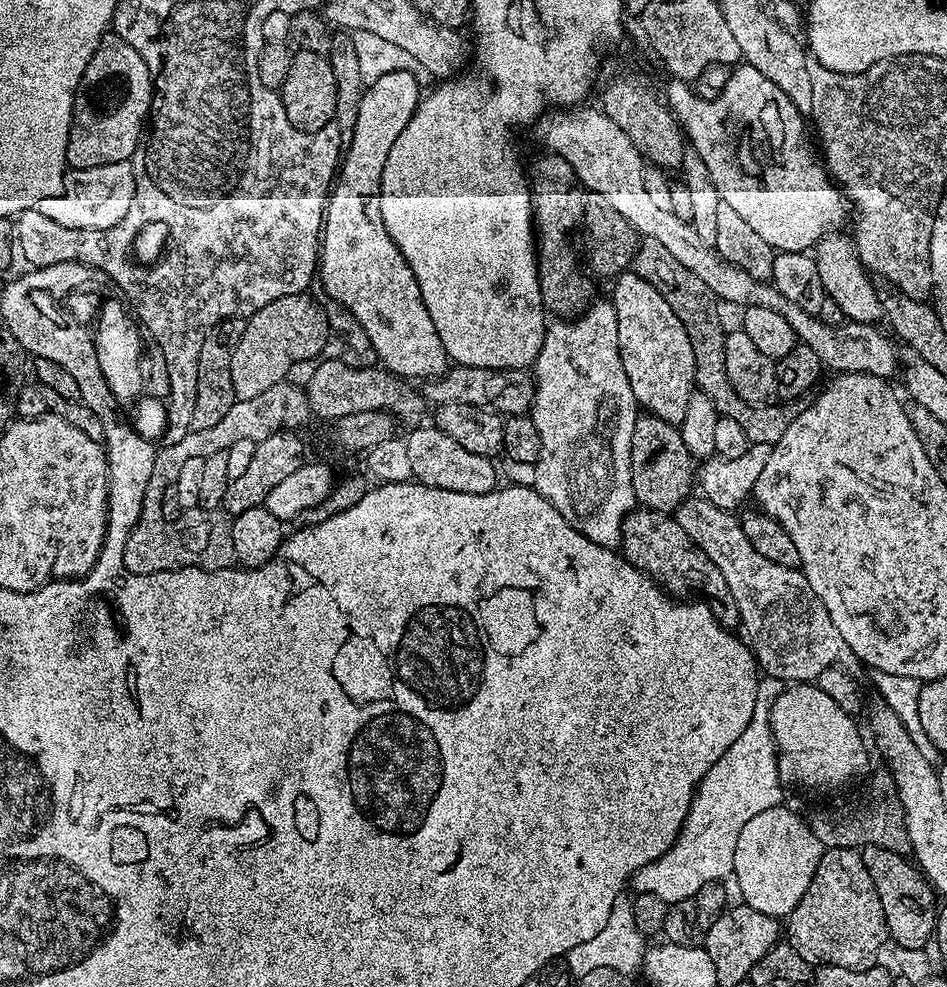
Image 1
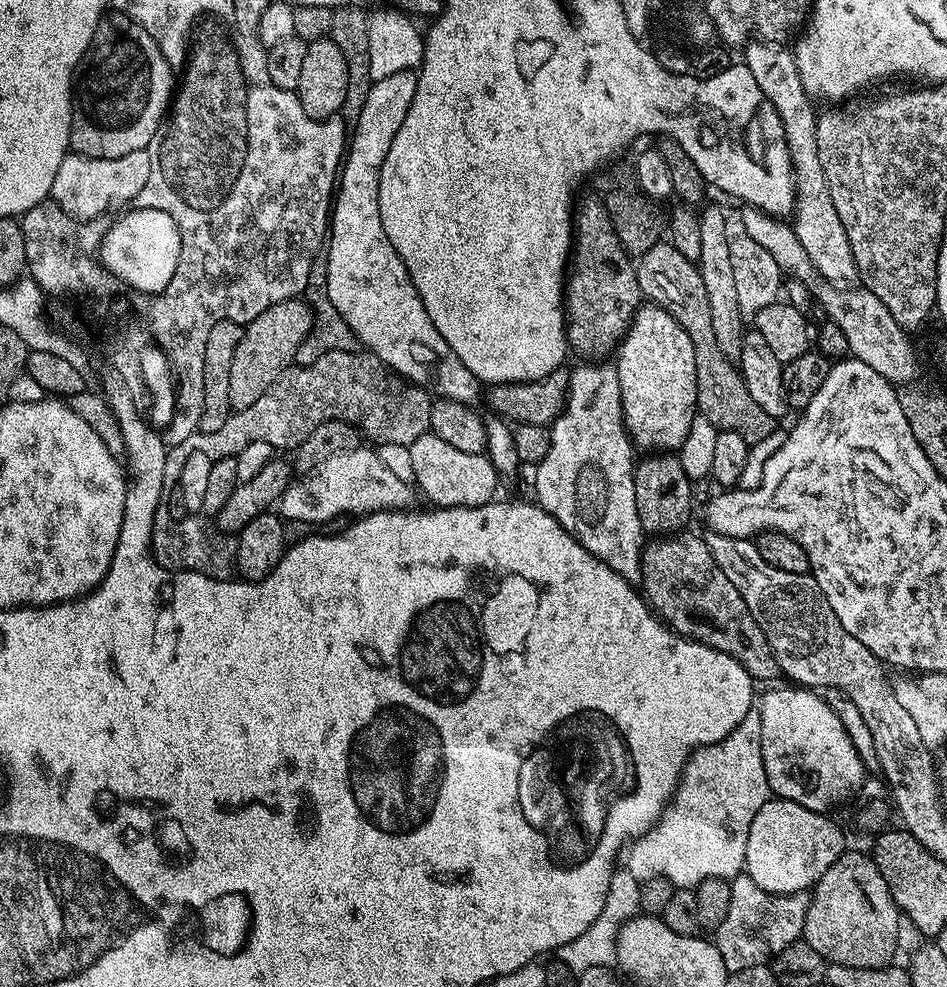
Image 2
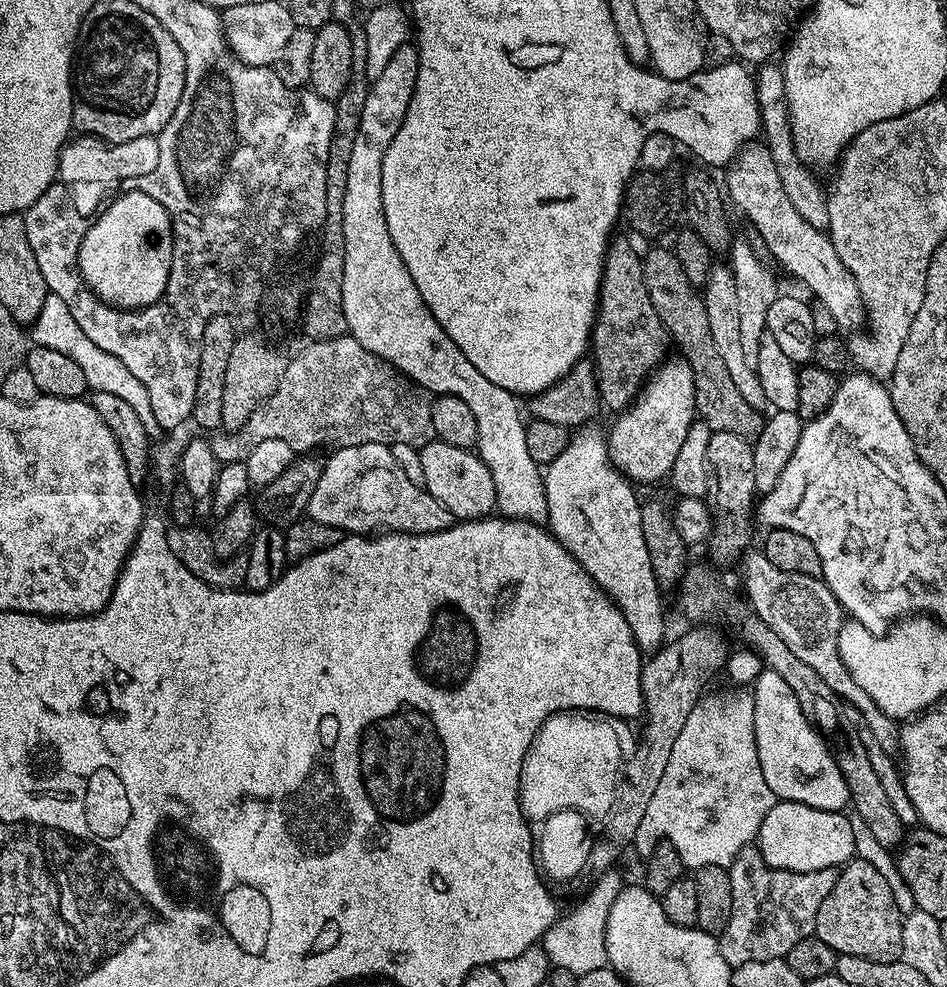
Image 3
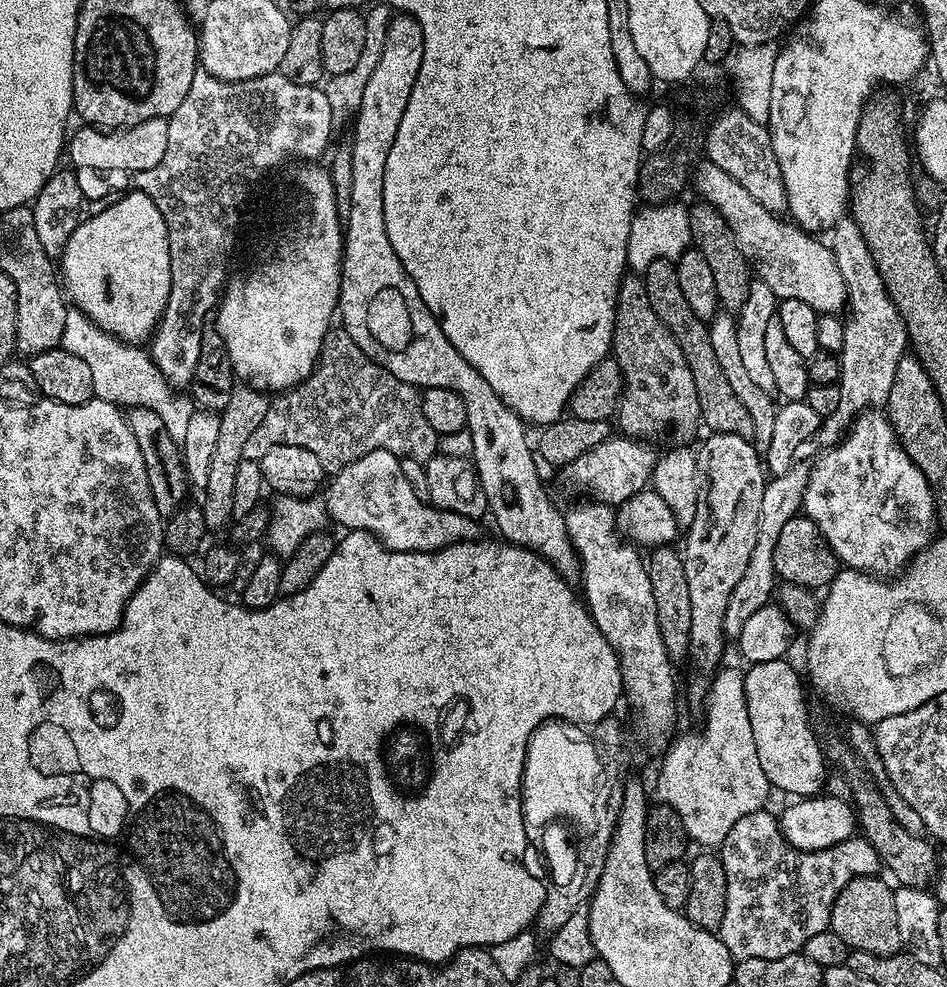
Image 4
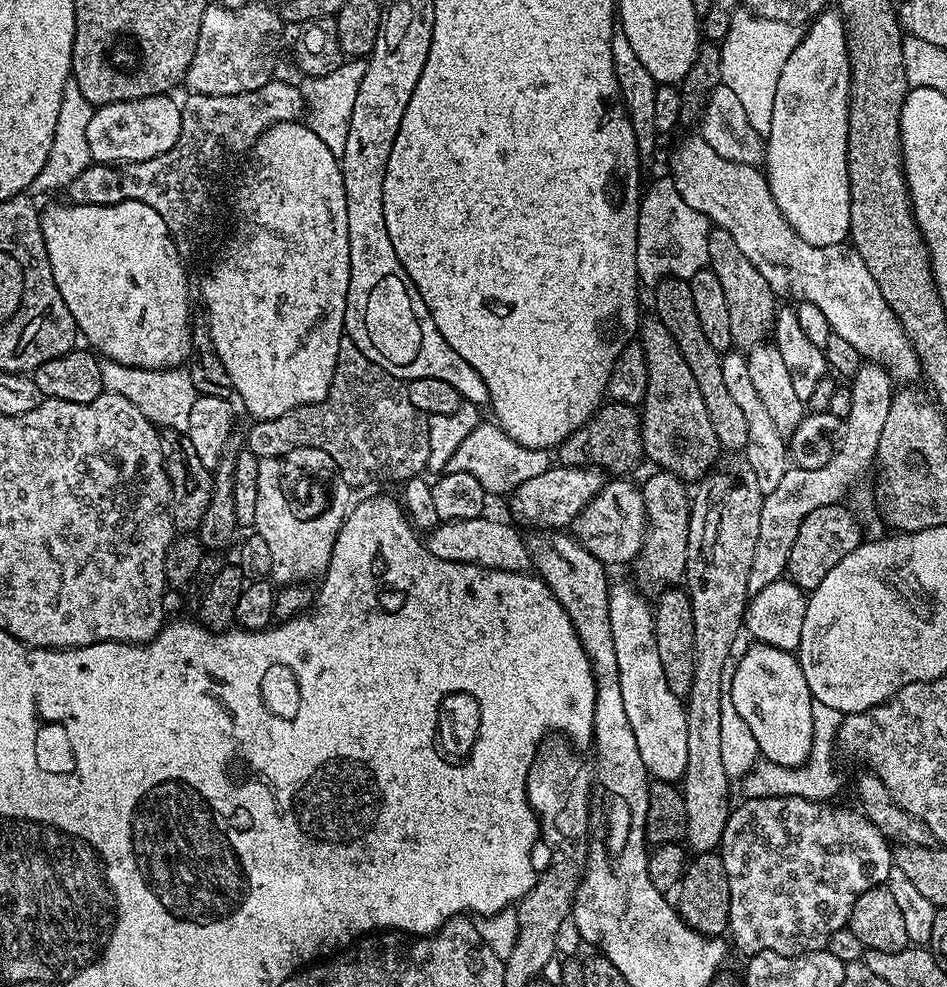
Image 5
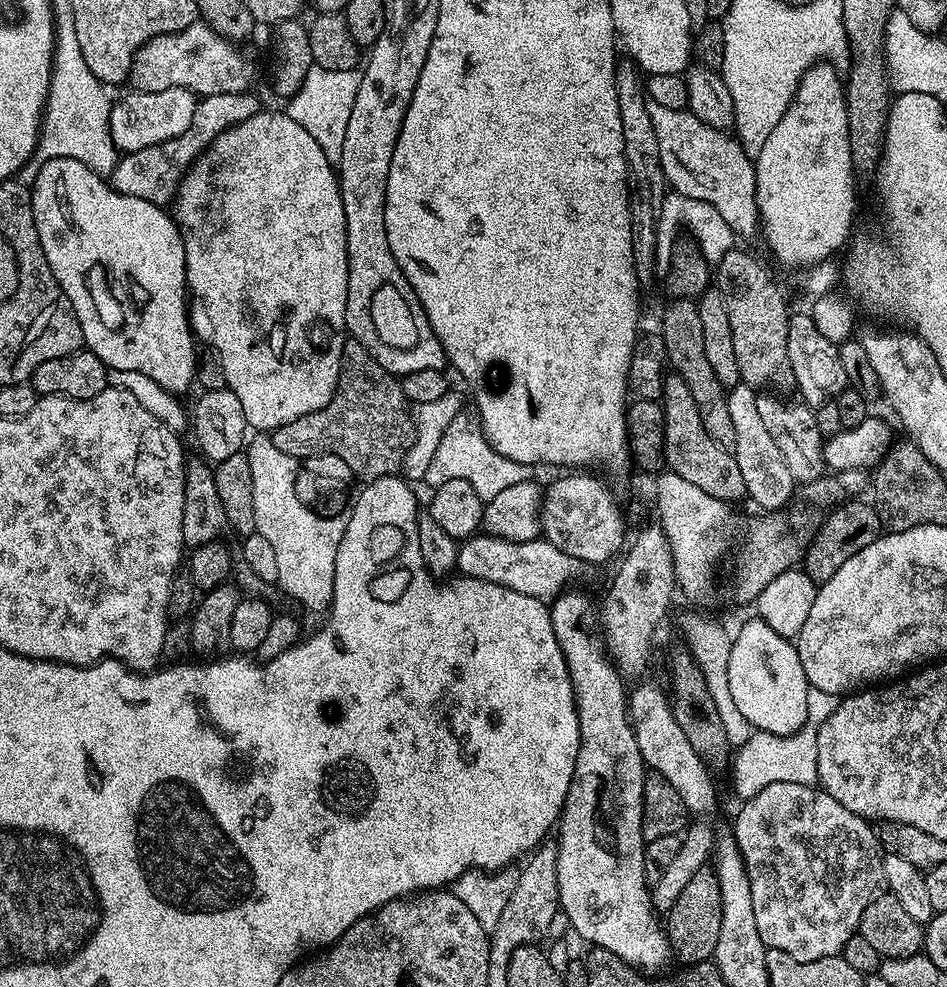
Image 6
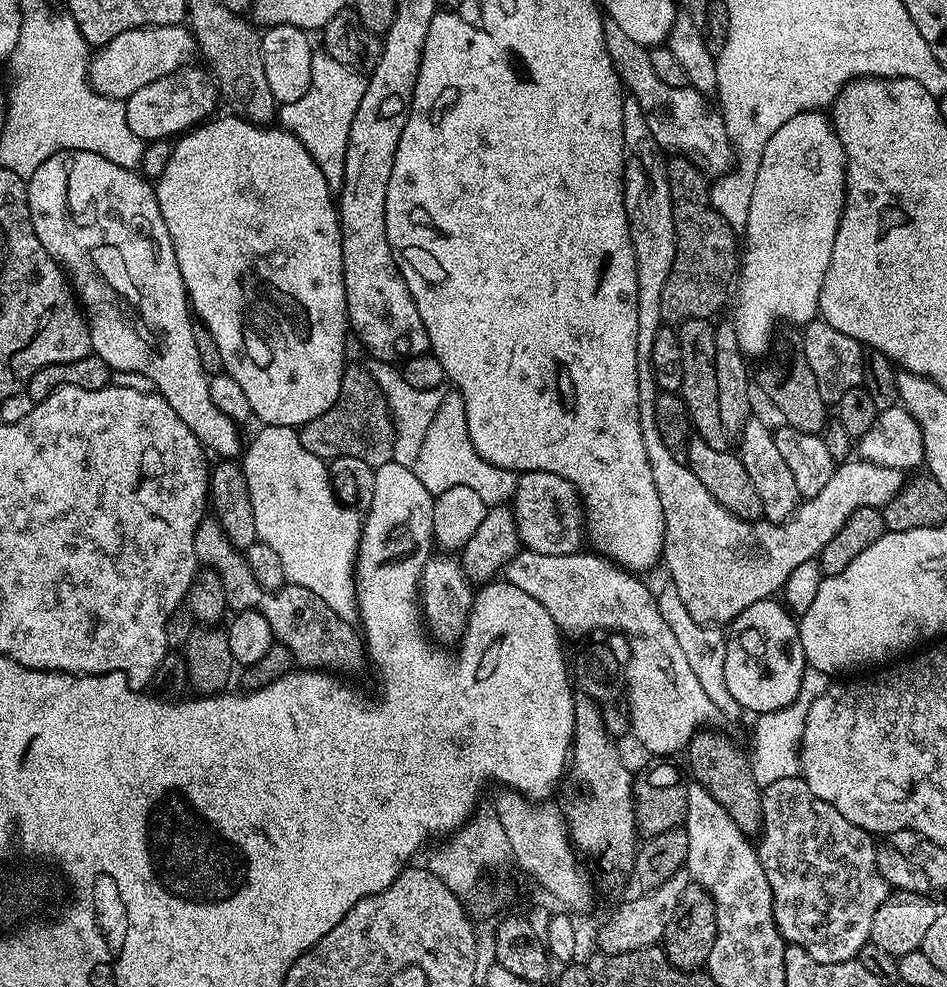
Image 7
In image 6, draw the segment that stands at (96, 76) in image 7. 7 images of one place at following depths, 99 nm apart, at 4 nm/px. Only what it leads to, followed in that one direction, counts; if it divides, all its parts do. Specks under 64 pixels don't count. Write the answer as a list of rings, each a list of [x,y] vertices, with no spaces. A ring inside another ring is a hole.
[[[197,22],[181,32],[152,36],[132,60],[130,84],[135,91],[153,92],[185,88],[197,97],[214,94],[247,93],[252,84],[252,68],[233,41],[215,32],[209,24]]]

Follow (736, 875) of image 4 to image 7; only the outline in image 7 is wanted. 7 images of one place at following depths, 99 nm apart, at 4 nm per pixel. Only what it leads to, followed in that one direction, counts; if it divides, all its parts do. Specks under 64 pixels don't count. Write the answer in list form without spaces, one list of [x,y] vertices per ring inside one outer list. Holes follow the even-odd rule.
[[[799,775],[779,779],[762,788],[762,831],[755,850],[760,856],[766,882],[770,884],[774,922],[788,944],[797,944],[814,962],[846,962],[859,957],[862,946],[870,942],[874,913],[890,894],[888,883],[878,874],[877,841],[873,833],[846,822],[830,802],[822,802]]]

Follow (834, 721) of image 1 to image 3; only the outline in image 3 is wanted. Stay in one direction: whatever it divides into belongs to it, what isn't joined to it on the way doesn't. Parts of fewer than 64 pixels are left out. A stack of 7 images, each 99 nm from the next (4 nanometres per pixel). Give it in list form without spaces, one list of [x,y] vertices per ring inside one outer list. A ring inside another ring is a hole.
[[[764,670],[751,685],[750,695],[754,702],[754,738],[758,746],[758,762],[762,766],[762,778],[766,778],[766,786],[770,786],[777,801],[804,803],[806,806],[814,807],[815,810],[844,812],[849,807],[850,801],[846,780],[842,778],[842,770],[838,770],[823,736],[813,728],[806,714],[802,714],[802,706],[798,706],[794,690],[786,686],[781,676]]]

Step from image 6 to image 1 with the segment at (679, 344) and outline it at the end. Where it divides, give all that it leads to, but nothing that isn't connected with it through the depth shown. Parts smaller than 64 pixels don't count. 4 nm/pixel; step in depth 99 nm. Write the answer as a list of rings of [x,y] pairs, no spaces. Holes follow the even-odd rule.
[[[654,238],[641,239],[632,259],[631,271],[637,272],[643,280],[650,282],[650,286],[654,286],[654,290],[658,290],[662,298],[666,298],[670,310],[678,314],[678,322],[682,322],[686,338],[690,338],[690,350],[694,350],[698,391],[706,394],[710,402],[714,402],[721,416],[734,418],[734,422],[742,426],[749,445],[756,443],[774,445],[779,442],[782,434],[786,434],[786,426],[794,422],[798,411],[797,405],[792,402],[769,402],[757,406],[747,404],[745,400],[738,398],[734,386],[730,386],[730,378],[726,378],[724,345],[726,327],[724,328],[723,322],[720,321],[721,305],[706,286],[706,282],[702,282],[702,278],[698,278],[692,271],[686,270],[686,266],[682,266],[682,262],[678,262],[678,258],[673,258],[659,242],[654,242]]]

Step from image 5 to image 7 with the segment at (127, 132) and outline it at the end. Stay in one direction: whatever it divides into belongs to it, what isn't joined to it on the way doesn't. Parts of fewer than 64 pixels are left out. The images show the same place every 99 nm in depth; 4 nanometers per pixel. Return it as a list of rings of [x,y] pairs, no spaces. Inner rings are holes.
[[[196,67],[179,68],[177,72],[158,78],[158,82],[150,82],[150,86],[142,86],[142,90],[124,101],[126,122],[142,141],[179,137],[207,121],[216,112],[214,110],[216,100],[218,104],[218,85],[207,71],[204,73]]]

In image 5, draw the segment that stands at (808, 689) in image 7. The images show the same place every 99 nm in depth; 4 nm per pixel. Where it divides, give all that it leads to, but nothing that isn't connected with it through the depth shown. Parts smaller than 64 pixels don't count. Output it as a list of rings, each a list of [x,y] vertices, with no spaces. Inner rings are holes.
[[[813,700],[811,704],[811,718],[814,722],[811,754],[808,762],[797,768],[778,766],[777,763],[761,761],[752,768],[741,781],[743,797],[804,797],[807,800],[826,802],[832,800],[842,786],[842,778],[836,770],[834,756],[836,754],[837,732],[844,721],[845,713],[833,710],[830,706]]]

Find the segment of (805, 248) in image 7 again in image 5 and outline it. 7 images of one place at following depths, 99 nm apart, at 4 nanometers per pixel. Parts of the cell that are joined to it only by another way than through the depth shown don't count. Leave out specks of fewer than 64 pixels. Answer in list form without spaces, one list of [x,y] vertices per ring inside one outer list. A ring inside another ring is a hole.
[[[825,10],[815,17],[807,25],[806,34],[801,35],[798,46],[794,46],[794,54],[790,54],[790,58],[786,58],[786,66],[782,66],[782,78],[778,78],[778,90],[774,94],[774,118],[770,118],[770,134],[766,138],[764,146],[764,162],[763,171],[768,178],[770,186],[770,194],[774,194],[774,202],[778,204],[778,210],[782,210],[782,214],[786,218],[786,222],[796,233],[806,242],[810,242],[810,246],[834,246],[835,244],[845,243],[849,239],[848,231],[850,230],[850,182],[848,181],[848,103],[850,102],[850,58],[848,57],[848,34],[843,16],[836,10]]]

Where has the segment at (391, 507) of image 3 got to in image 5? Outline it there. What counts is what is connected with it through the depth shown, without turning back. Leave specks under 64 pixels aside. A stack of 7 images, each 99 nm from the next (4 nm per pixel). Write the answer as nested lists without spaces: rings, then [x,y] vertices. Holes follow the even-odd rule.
[[[487,515],[469,520],[445,520],[426,536],[426,547],[434,558],[459,564],[477,564],[490,570],[522,572],[529,567],[528,545],[508,524],[488,520]]]

